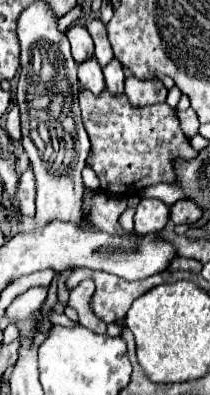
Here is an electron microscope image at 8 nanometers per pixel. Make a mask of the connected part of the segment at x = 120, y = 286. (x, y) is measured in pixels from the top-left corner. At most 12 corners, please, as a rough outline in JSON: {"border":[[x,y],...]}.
{"border":[[77,268],[67,278],[71,290],[93,278],[93,310],[103,322],[121,322],[133,300],[167,274],[127,282],[119,276]]}

